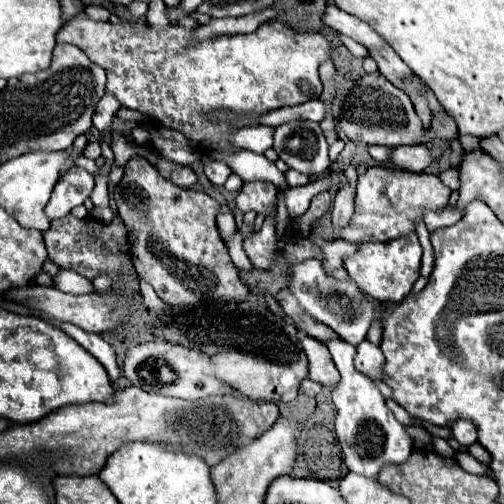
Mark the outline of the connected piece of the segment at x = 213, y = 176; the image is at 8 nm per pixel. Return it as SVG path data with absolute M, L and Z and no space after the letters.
M206 162L204 164L204 174L208 176L208 180L214 186L224 186L232 172L230 172L230 168L224 162Z

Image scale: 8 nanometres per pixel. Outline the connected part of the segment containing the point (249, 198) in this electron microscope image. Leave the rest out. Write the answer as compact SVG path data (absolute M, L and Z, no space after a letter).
M264 180L244 182L244 186L236 198L236 206L242 212L256 210L258 214L268 214L274 208L276 194L278 194L278 188L272 182L264 182Z

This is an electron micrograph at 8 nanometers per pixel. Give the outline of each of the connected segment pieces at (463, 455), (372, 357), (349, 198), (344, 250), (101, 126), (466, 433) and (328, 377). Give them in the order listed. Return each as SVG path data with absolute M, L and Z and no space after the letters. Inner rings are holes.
M461 450L455 454L456 461L467 472L472 472L476 476L488 476L488 466L480 464L478 460L474 460L466 450Z
M368 340L360 342L356 346L356 350L358 350L356 360L354 360L356 370L362 372L364 376L372 378L372 380L384 382L386 374L384 374L384 354L382 354L382 350L378 346L374 346L372 342L368 342Z
M346 182L336 198L334 198L334 206L332 206L332 224L334 228L340 228L344 224L348 224L350 216L352 216L352 208L354 208L354 196L356 196L356 182Z
M316 232L310 234L310 240L312 240L316 246L320 246L320 250L324 252L324 270L326 270L328 274L332 274L332 270L340 268L344 256L350 256L350 254L356 250L354 244L348 244L348 242L344 242L344 240L326 242L326 240L322 240Z
M104 94L104 98L98 102L96 106L96 112L94 112L94 128L100 132L100 134L106 134L110 132L110 126L112 126L112 120L116 116L116 112L120 110L120 104L118 100L112 96L112 94Z
M456 420L452 424L452 432L462 446L470 446L476 442L476 426L470 420Z
M302 336L300 342L308 356L308 378L320 384L336 384L340 380L340 374L332 364L332 356L328 348L318 340L312 340L310 336Z

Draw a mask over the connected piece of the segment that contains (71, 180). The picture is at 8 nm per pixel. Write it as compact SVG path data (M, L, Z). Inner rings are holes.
M74 166L68 172L64 172L64 176L60 176L52 192L52 200L44 210L48 220L52 222L68 216L74 206L84 204L92 193L92 188L94 188L94 176L88 174L84 168Z

